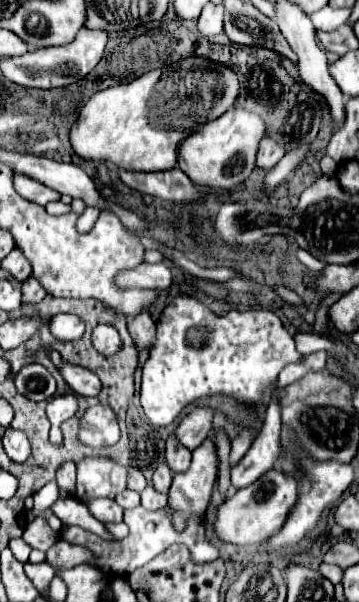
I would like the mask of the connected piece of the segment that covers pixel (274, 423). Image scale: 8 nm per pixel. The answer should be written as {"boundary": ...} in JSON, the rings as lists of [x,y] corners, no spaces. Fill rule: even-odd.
{"boundary":[[[277,400],[269,402],[263,426],[261,426],[259,436],[255,438],[253,446],[241,458],[241,462],[231,468],[231,484],[235,488],[249,486],[259,476],[263,476],[267,470],[275,468],[279,462],[281,418],[279,418],[279,404],[275,404],[275,402]]]}

